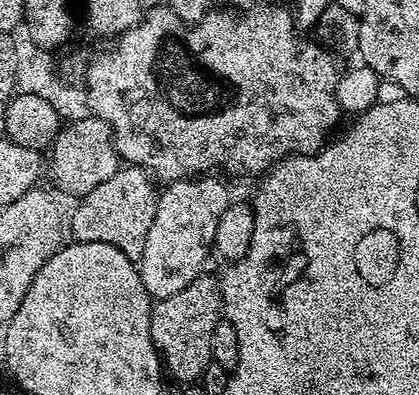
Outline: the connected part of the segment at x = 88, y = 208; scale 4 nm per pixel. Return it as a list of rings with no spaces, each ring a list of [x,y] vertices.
[[[122,167],[106,183],[98,183],[94,191],[85,193],[79,198],[76,210],[70,217],[70,233],[76,241],[89,241],[90,243],[110,243],[118,247],[130,260],[139,262],[142,251],[146,247],[146,237],[150,235],[151,224],[154,223],[154,217],[158,211],[158,185],[150,176],[148,170],[139,167]]]

